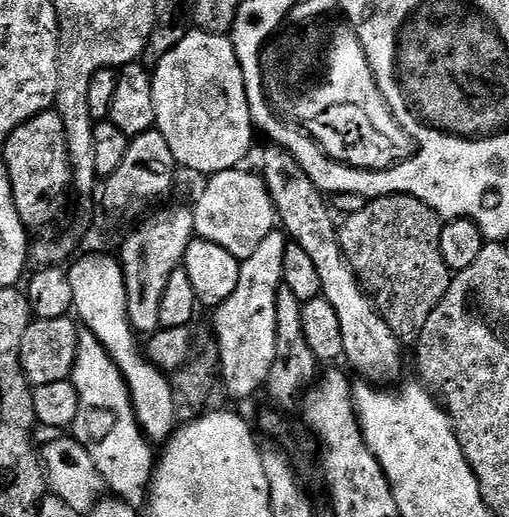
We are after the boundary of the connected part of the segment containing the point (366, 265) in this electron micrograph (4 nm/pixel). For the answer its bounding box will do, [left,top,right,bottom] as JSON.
[338,196,452,341]

